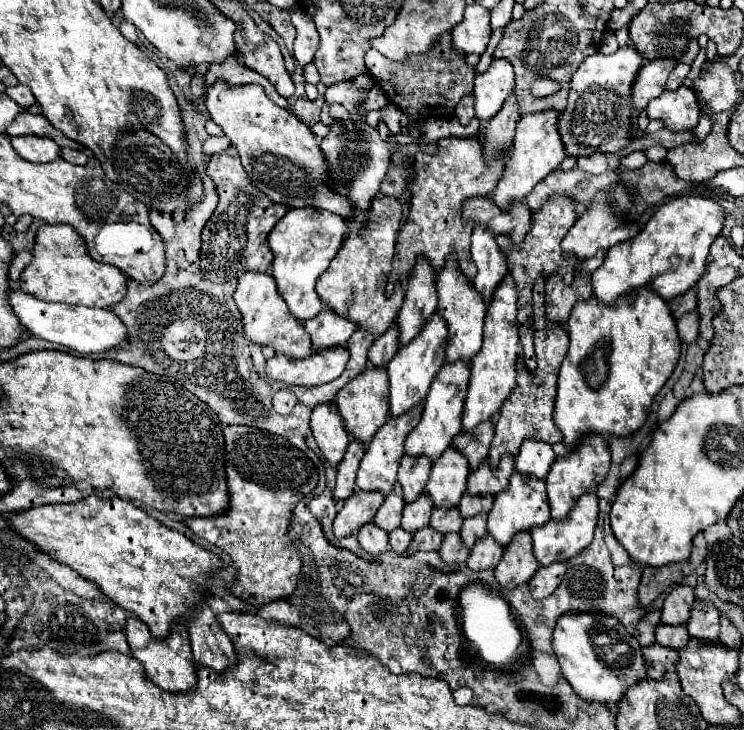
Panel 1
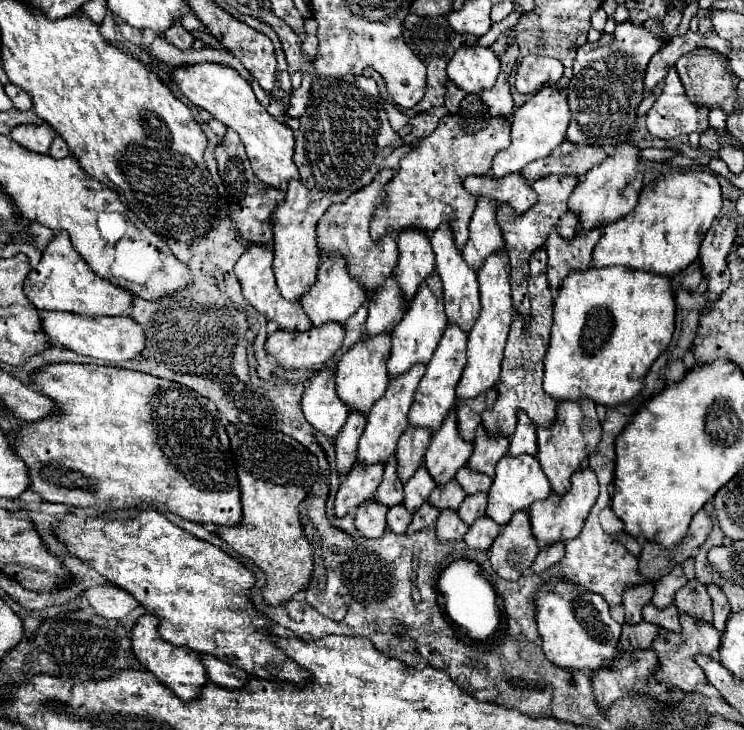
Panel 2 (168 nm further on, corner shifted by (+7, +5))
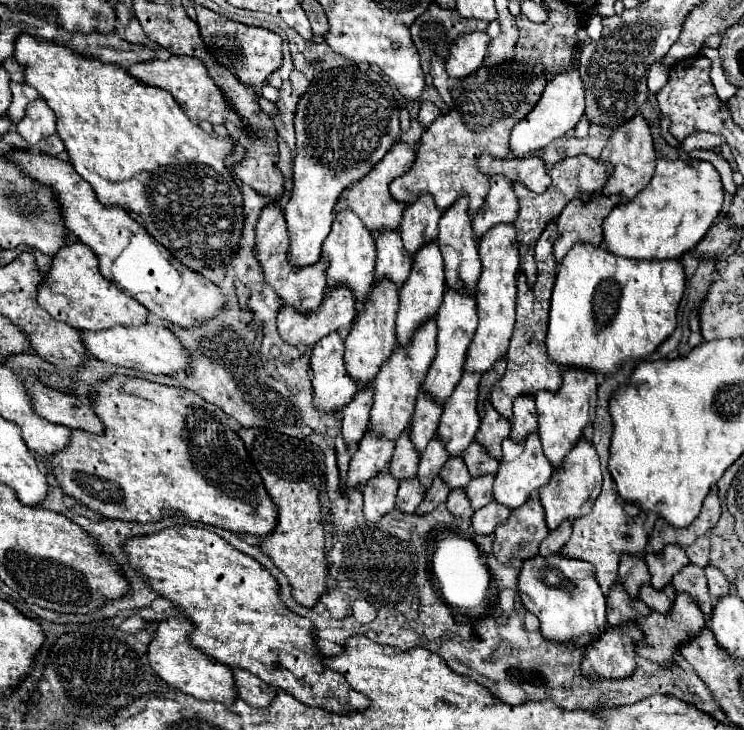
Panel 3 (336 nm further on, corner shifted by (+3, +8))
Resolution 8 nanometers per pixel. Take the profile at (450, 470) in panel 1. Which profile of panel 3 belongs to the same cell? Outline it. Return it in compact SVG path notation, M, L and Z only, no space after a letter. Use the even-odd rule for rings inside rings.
M462 373L462 379L454 393L444 403L444 413L438 425L438 439L444 443L450 457L460 457L474 441L480 427L476 413L480 373Z

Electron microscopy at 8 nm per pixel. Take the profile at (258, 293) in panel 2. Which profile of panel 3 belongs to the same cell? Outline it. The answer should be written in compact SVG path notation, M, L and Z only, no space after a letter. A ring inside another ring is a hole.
M266 205L260 221L256 225L256 257L258 263L262 267L264 279L266 283L278 293L278 297L284 301L284 305L290 305L292 309L296 309L298 313L314 313L322 299L324 299L324 289L326 289L326 265L322 261L308 265L308 267L300 267L294 269L288 259L288 233L286 233L286 221L282 215L282 209L278 205Z

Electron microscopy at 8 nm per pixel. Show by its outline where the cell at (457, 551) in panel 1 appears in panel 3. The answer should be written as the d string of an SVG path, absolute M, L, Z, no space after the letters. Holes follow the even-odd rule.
M456 489L456 491L450 491L448 495L448 501L446 501L446 507L452 515L456 517L462 517L464 521L470 521L472 519L472 507L470 507L470 501L466 497L466 491L462 489Z

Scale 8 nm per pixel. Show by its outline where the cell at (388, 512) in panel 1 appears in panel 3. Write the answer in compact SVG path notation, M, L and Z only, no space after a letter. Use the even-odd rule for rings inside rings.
M408 429L398 437L396 441L396 451L394 457L390 461L390 475L396 481L404 481L404 479L414 479L416 469L418 469L418 451L412 445L410 437L408 437Z

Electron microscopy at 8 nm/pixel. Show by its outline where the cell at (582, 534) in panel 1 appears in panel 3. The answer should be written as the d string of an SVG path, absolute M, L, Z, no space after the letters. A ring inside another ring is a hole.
M580 439L580 443L566 455L564 467L554 469L550 483L540 489L540 501L546 511L548 529L554 531L562 521L574 521L576 517L584 517L584 513L590 513L594 501L598 499L600 487L602 487L602 471L596 449L586 439Z

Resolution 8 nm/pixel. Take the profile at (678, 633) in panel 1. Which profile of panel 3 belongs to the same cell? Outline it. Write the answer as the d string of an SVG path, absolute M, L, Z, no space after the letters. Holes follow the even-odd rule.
M642 585L642 589L640 589L640 599L652 611L658 611L658 613L670 613L674 597L676 597L676 591L674 591L672 585L668 585L662 591L656 591L652 585Z

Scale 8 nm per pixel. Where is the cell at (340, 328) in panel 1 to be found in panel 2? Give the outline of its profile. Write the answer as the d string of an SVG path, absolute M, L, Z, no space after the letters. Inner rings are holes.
M330 252L326 256L322 256L320 266L318 266L318 274L316 274L316 282L312 284L310 292L306 292L302 296L300 302L302 302L308 318L312 320L312 324L320 326L324 322L344 324L364 304L364 300L366 300L366 290L348 272L346 258L338 252Z

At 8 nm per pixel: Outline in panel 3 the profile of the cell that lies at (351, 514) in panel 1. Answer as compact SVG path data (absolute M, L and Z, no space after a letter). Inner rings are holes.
M366 433L358 443L354 457L350 459L348 469L348 487L358 487L376 477L382 469L388 469L390 457L394 453L394 441L378 439Z

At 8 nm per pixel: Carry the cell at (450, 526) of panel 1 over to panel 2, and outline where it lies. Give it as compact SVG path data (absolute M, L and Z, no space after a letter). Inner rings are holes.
M452 478L450 482L436 486L430 494L430 504L434 504L440 510L458 510L458 506L462 504L462 500L466 498L466 492L462 490L462 486Z

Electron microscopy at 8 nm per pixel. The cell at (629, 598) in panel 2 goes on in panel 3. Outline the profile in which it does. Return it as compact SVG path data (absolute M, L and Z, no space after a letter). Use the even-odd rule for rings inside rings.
M622 557L620 559L620 583L624 587L624 591L632 597L632 599L638 599L638 593L640 593L640 585L646 585L650 583L650 571L648 571L648 565L644 563L644 559L640 557Z

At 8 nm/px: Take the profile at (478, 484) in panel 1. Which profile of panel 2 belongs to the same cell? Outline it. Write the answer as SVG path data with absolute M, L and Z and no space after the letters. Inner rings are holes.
M480 424L474 438L474 454L470 456L468 466L472 470L494 476L494 468L506 452L508 452L508 438L500 434L490 436L490 432Z

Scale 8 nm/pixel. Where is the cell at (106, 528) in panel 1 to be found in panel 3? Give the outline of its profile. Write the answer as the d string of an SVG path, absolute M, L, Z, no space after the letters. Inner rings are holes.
M178 525L178 527L166 527L158 533L152 533L152 535L146 535L146 537L134 537L134 541L126 541L126 557L130 561L130 565L134 565L134 569L138 569L138 573L142 573L142 577L146 577L146 581L150 581L150 587L164 599L172 601L174 607L178 607L186 619L192 621L192 631L190 631L190 643L200 649L202 653L214 657L216 661L228 665L228 667L238 667L238 669L244 669L244 671L250 671L254 673L256 677L260 677L264 683L268 685L274 685L276 689L284 689L286 693L290 693L294 699L298 699L300 703L306 703L308 707L322 707L322 709L330 709L334 713L346 713L346 711L352 711L352 709L366 709L368 707L368 699L362 695L362 693L356 693L340 673L324 667L322 663L322 657L314 645L314 625L310 623L310 619L306 617L300 617L296 613L292 613L290 609L286 609L278 597L278 583L276 579L270 575L270 571L266 567L262 567L254 557L234 549L232 545L228 545L222 537L218 537L216 533L204 529L204 527L192 527L192 525Z

